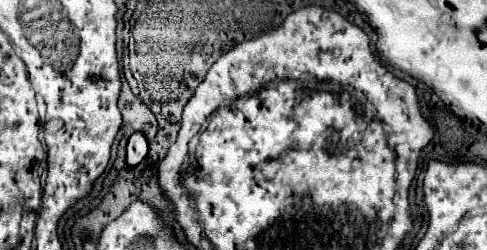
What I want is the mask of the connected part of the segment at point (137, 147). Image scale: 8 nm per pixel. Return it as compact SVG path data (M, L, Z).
M133 133L127 143L127 165L129 167L139 165L145 159L145 155L147 155L147 139L143 137L143 133Z

